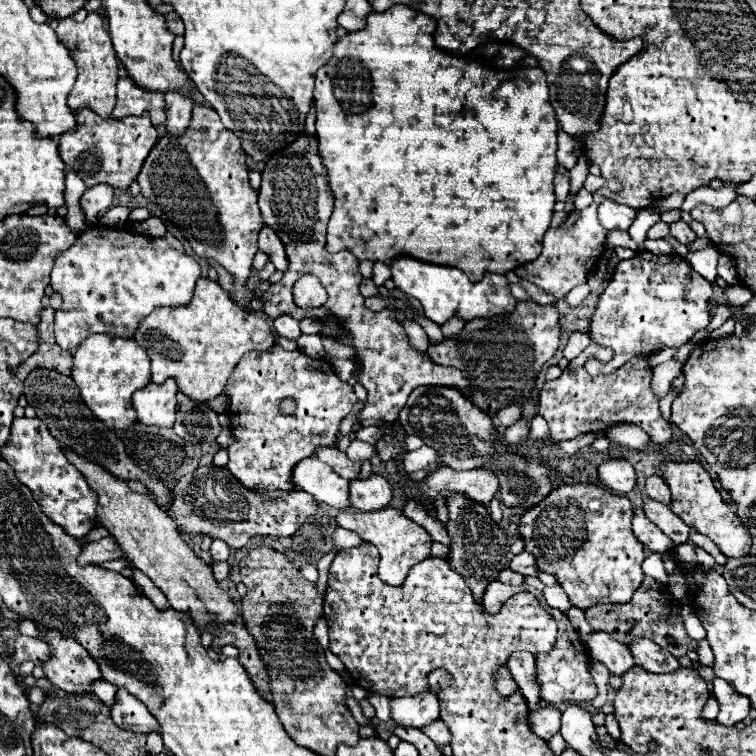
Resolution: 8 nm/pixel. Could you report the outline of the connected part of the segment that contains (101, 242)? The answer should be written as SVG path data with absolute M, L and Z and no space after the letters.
M88 227L78 235L70 249L56 257L50 285L62 295L62 307L56 311L54 335L56 343L66 351L74 351L88 335L94 333L132 337L140 319L156 307L186 305L192 299L194 283L200 277L200 265L190 255L180 255L170 247L120 247L112 235L116 235L116 231L108 231L108 227Z

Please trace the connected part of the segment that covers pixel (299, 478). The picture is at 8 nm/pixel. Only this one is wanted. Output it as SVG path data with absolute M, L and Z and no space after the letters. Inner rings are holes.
M302 459L292 471L292 479L298 489L310 493L318 503L326 503L334 509L346 509L350 505L350 483L318 459Z

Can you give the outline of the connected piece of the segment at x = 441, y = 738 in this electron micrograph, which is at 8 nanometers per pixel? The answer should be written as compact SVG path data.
M436 719L436 721L432 721L430 725L426 725L424 729L422 729L438 747L446 747L446 745L450 745L450 739L452 739L452 733L448 731L448 727L440 721L440 719Z

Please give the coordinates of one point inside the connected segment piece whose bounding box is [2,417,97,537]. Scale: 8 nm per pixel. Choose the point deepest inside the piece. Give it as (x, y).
(61, 490)

